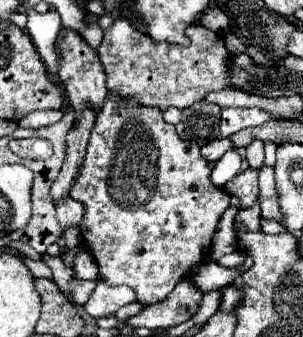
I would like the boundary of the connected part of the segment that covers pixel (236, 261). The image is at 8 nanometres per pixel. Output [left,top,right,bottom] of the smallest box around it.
[218,250,246,270]

